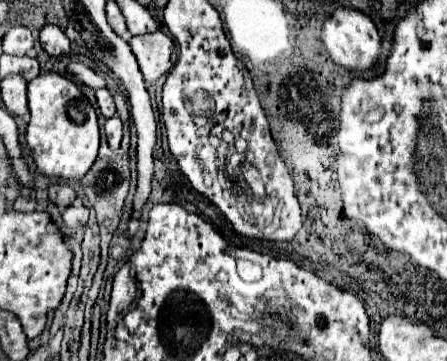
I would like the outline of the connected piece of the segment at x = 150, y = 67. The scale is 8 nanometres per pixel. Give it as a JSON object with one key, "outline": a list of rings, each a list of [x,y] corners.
{"outline":[[[160,28],[152,34],[132,36],[128,44],[134,52],[146,82],[158,80],[160,76],[164,76],[173,68],[174,60],[176,60],[176,46],[172,38],[166,36]]]}

